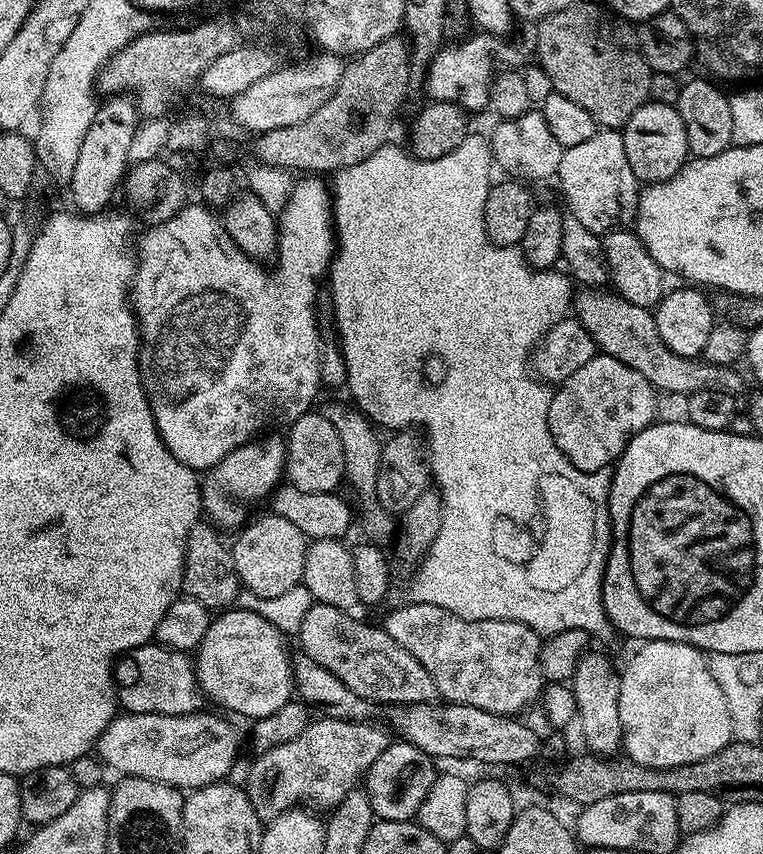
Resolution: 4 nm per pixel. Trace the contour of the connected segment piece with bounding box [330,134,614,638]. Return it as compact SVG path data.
M469 134L458 142L455 150L450 150L450 154L442 154L442 158L433 160L417 160L406 154L403 147L395 148L394 144L389 142L382 145L374 150L374 154L370 154L370 158L358 162L358 166L343 168L331 177L332 218L338 247L332 257L330 284L332 280L332 312L336 315L340 356L344 359L348 392L353 396L351 399L372 424L381 429L408 430L416 426L412 424L424 427L422 432L426 437L430 472L440 493L440 501L444 504L442 530L438 530L438 538L434 538L428 548L428 555L419 561L407 599L413 604L442 606L442 610L450 610L450 614L458 614L458 618L467 620L521 620L544 638L562 630L582 630L592 638L613 635L614 629L602 602L608 548L612 545L612 523L608 521L612 468L583 472L564 457L553 425L548 422L553 389L526 371L533 348L559 320L569 315L574 304L573 281L560 270L532 268L519 247L503 248L486 234L484 210L494 173L492 145L487 135Z

